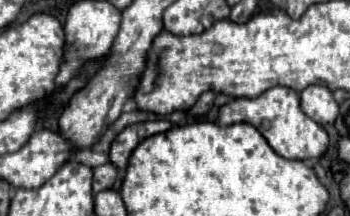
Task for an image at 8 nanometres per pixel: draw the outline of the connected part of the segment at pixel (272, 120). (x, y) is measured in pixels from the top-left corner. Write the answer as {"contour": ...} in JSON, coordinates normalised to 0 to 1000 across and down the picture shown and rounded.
{"contour":[[[814,398],[769,407],[763,426],[751,426],[734,454],[671,454],[671,463],[649,472],[626,509],[626,574],[660,583],[677,565],[723,574],[757,630],[769,676],[809,731],[831,731],[831,741],[911,731],[940,676],[934,611],[860,509],[854,426],[814,407]]]}

